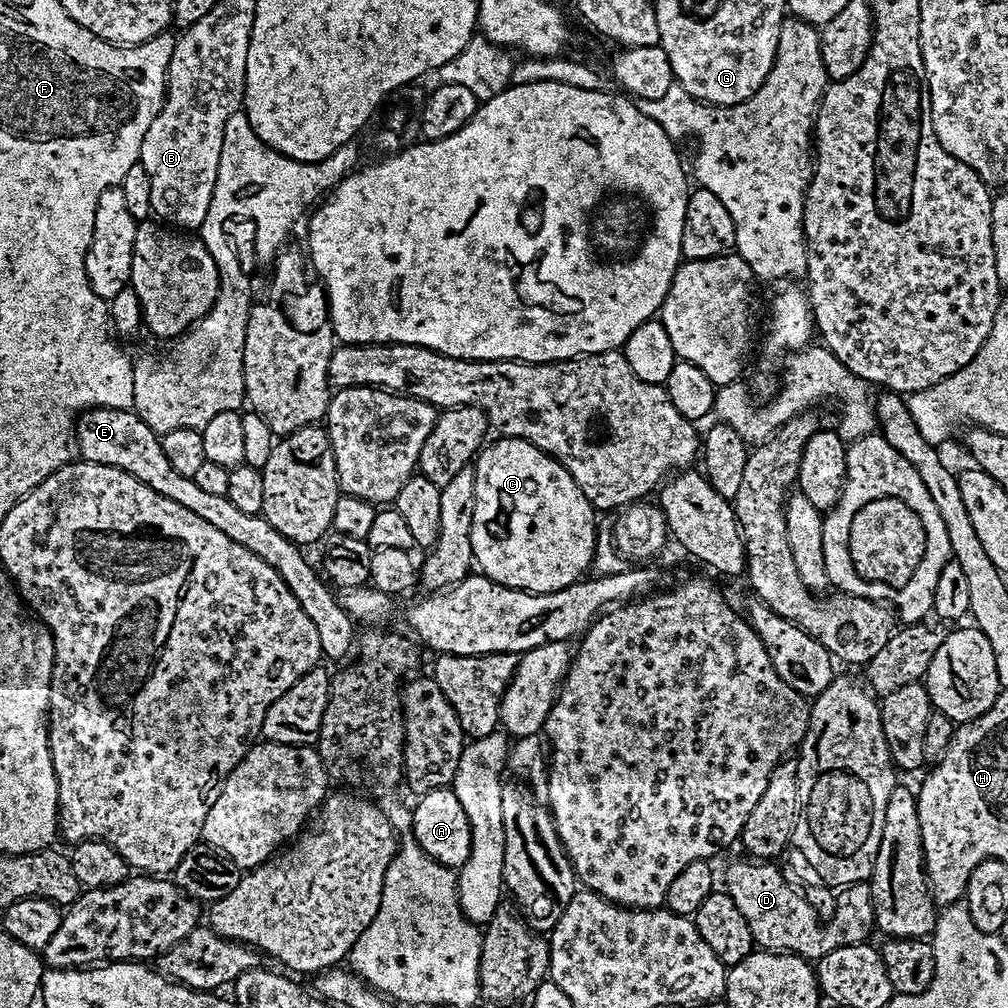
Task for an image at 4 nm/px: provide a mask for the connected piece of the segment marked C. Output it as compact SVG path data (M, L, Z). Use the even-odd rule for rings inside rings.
M517 436L496 438L496 441L492 445L490 444L481 447L474 460L476 477L474 478L474 510L472 511L472 558L478 565L479 571L483 575L489 576L495 584L534 593L560 591L579 581L589 571L595 552L598 525L597 509L593 508L592 503L586 498L586 494L582 494L582 490L574 482L574 478L569 472L556 459L549 456L543 448L534 446L528 440L523 440Z

